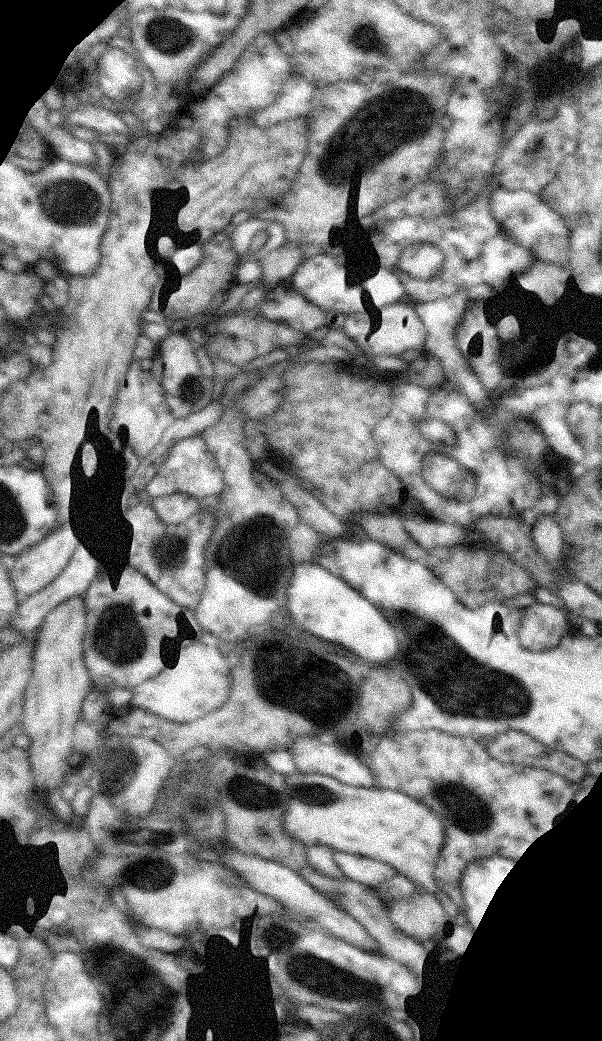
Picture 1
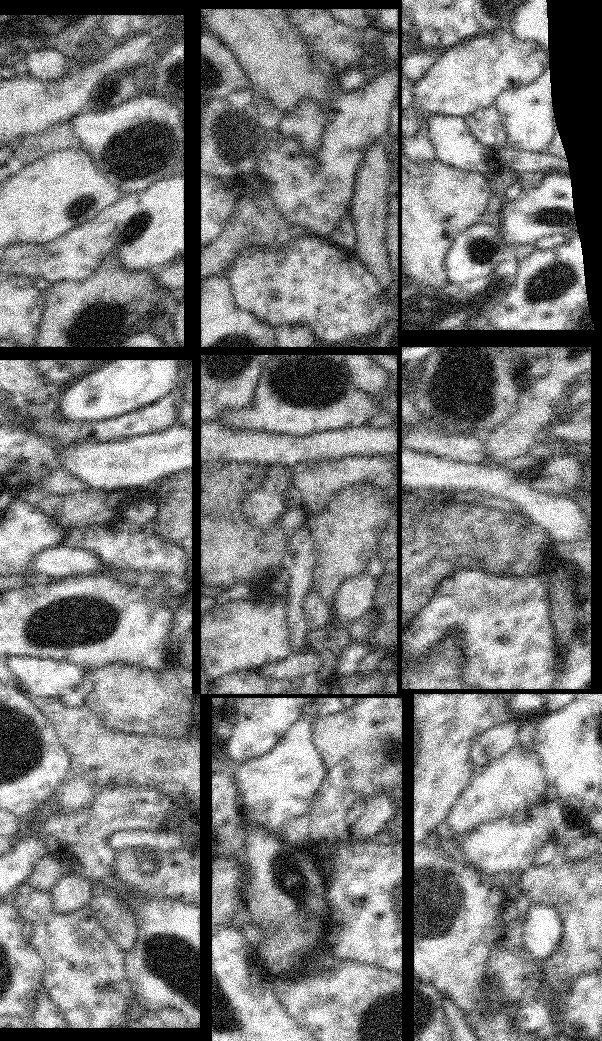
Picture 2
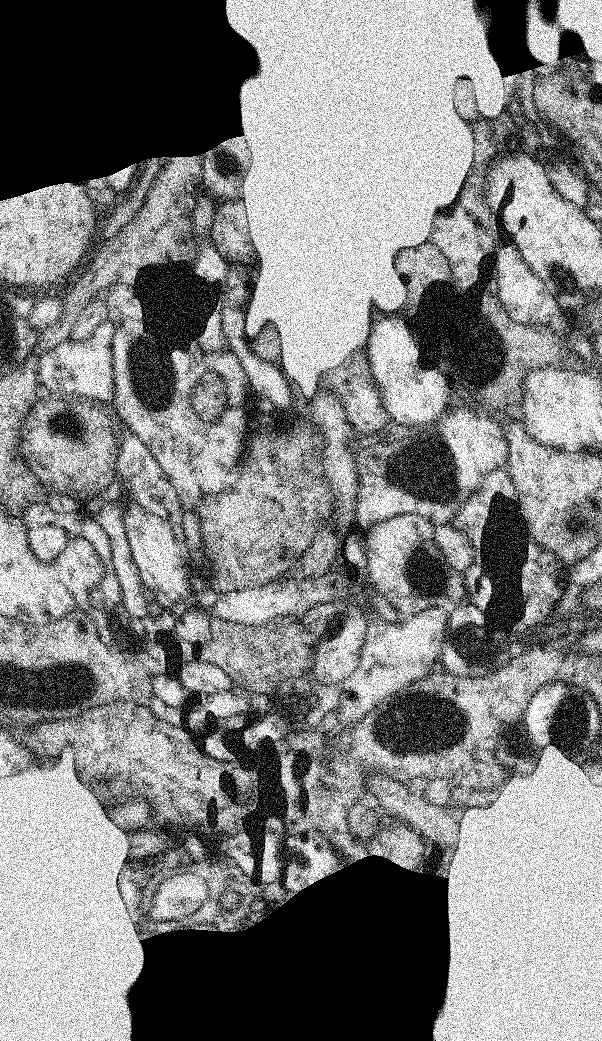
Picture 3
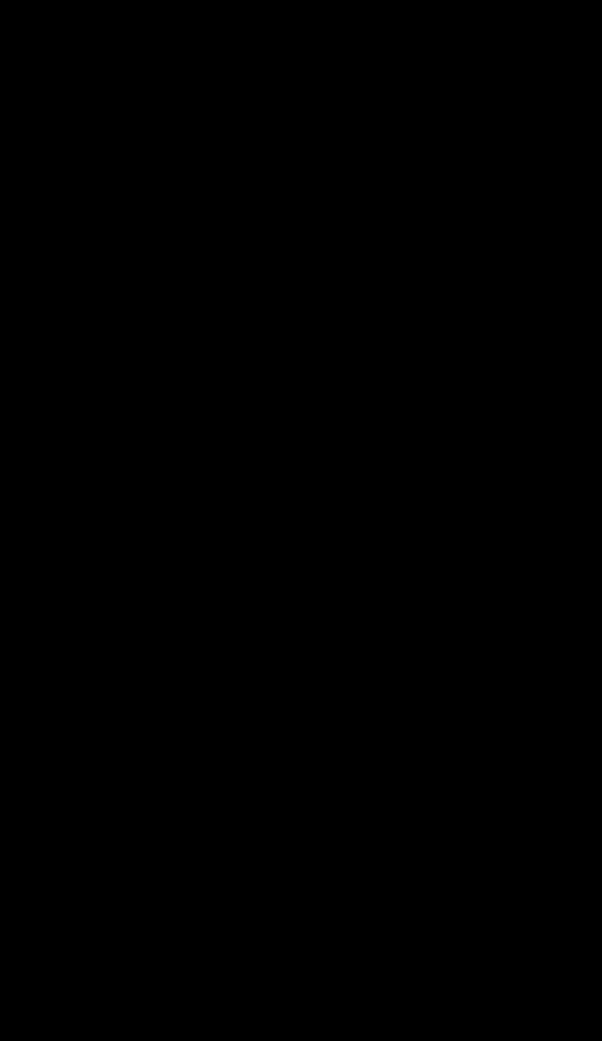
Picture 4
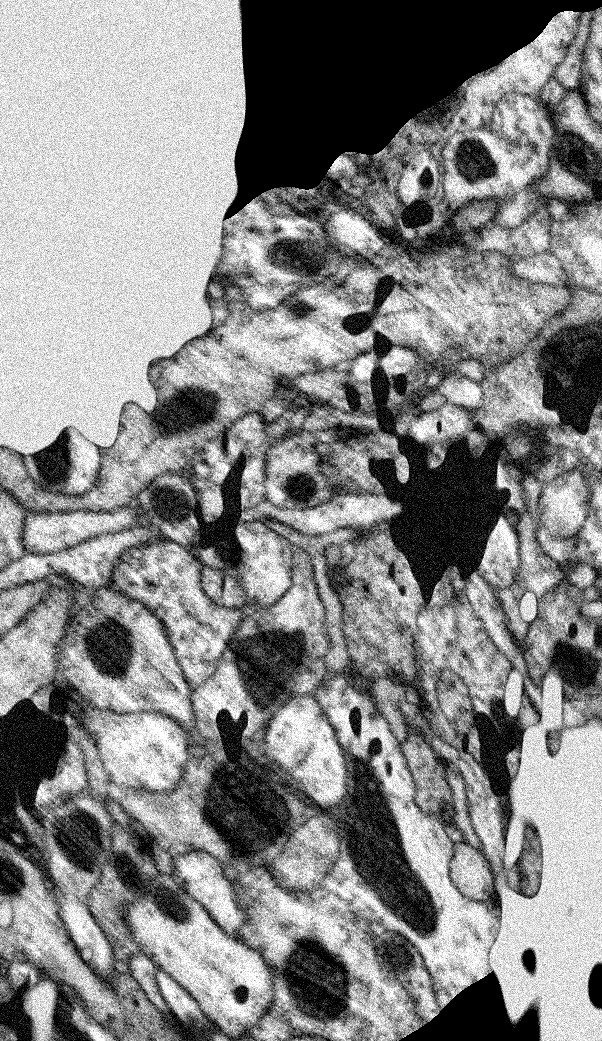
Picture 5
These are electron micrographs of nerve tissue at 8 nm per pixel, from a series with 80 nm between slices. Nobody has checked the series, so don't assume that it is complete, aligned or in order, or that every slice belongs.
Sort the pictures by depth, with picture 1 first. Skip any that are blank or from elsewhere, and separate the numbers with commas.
1, 5, 3, 2

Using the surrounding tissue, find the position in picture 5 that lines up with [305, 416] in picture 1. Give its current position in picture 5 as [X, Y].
[383, 564]

